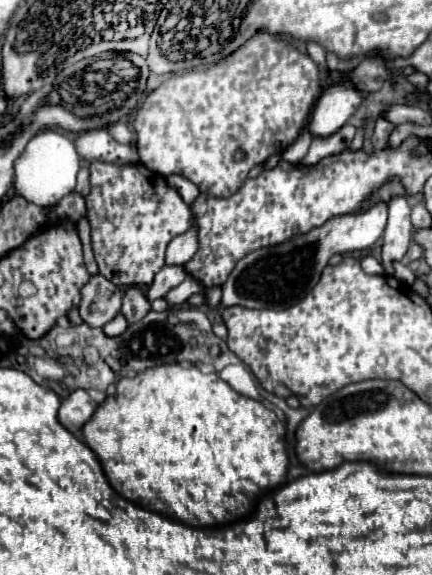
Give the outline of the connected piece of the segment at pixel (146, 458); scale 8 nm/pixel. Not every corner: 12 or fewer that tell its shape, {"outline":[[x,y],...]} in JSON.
{"outline":[[195,365],[121,377],[83,443],[191,527],[285,483],[285,425]]}

